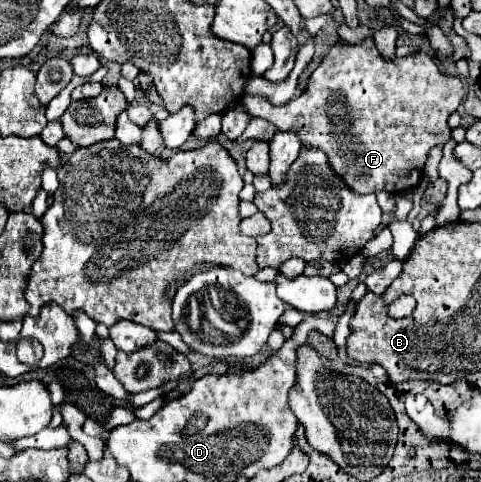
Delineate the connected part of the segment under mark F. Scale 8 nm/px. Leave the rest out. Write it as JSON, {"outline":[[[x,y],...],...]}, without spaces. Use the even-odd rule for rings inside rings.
{"outline":[[[372,38],[362,44],[338,42],[320,62],[304,92],[284,108],[272,108],[260,96],[244,96],[246,112],[260,116],[278,130],[296,128],[304,146],[324,148],[328,162],[356,192],[402,192],[416,188],[428,150],[450,138],[448,116],[464,98],[464,84],[442,74],[436,62],[416,52],[386,60]]]}

